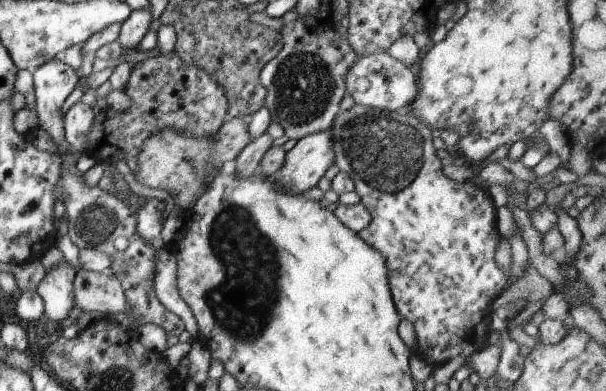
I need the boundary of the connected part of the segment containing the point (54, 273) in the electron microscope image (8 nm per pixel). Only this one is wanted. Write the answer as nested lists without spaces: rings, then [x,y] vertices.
[[[61,260],[59,266],[51,266],[49,272],[39,282],[34,291],[43,302],[43,314],[47,320],[58,324],[69,314],[73,308],[72,283],[76,276],[73,266]]]

